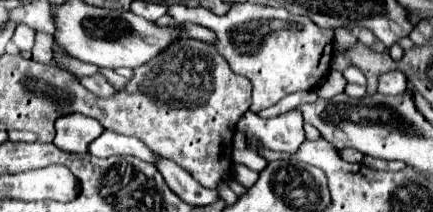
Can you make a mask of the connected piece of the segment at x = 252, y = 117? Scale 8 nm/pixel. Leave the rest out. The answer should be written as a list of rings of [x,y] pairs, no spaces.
[[[299,108],[283,112],[275,118],[261,118],[259,114],[249,110],[239,120],[237,130],[243,132],[249,140],[257,138],[263,146],[277,152],[289,152],[289,154],[293,154],[305,140],[303,116]]]

